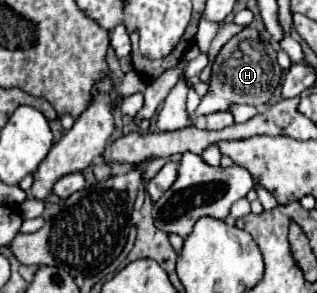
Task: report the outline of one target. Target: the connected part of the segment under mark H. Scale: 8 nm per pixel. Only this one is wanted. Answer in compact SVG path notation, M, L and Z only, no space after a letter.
M246 26L242 32L232 36L218 56L212 62L212 76L208 82L206 96L200 98L200 104L194 116L212 114L212 112L226 112L234 104L250 104L254 108L262 108L272 98L274 90L282 82L282 68L276 62L274 46L258 34L252 26Z

